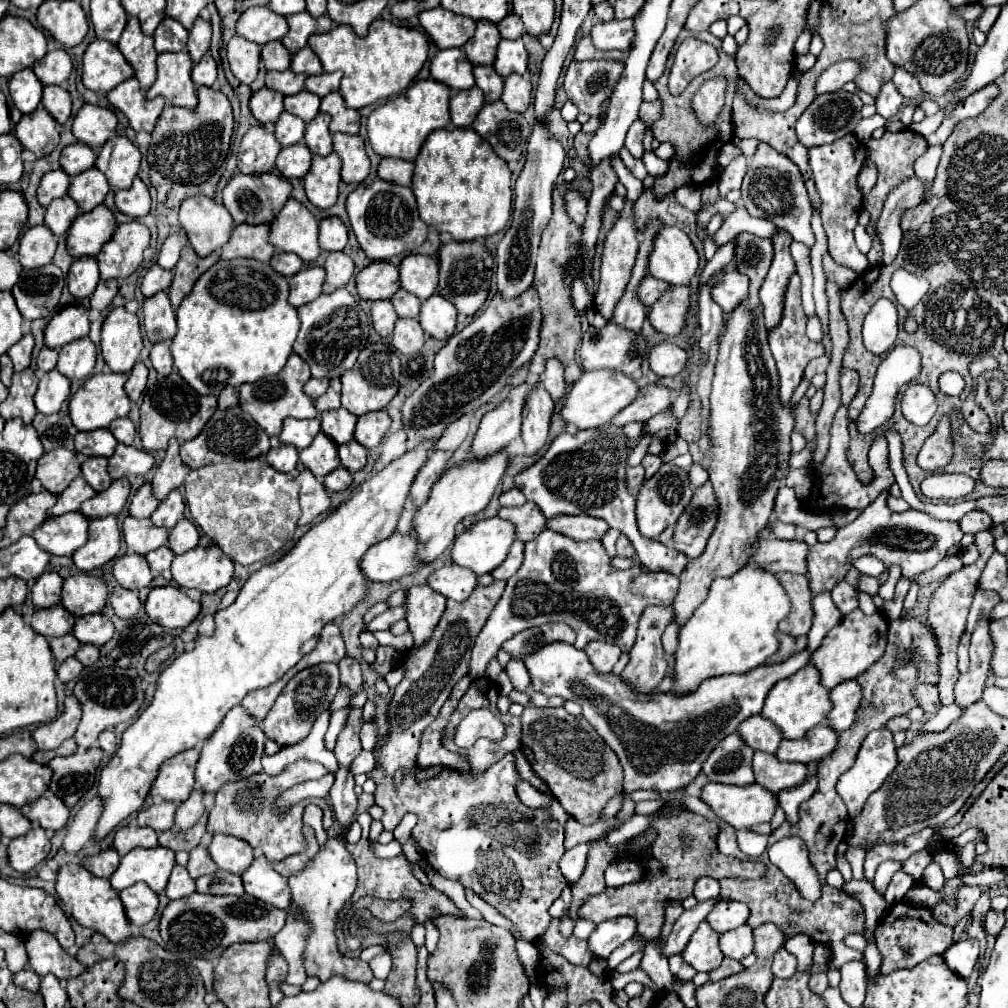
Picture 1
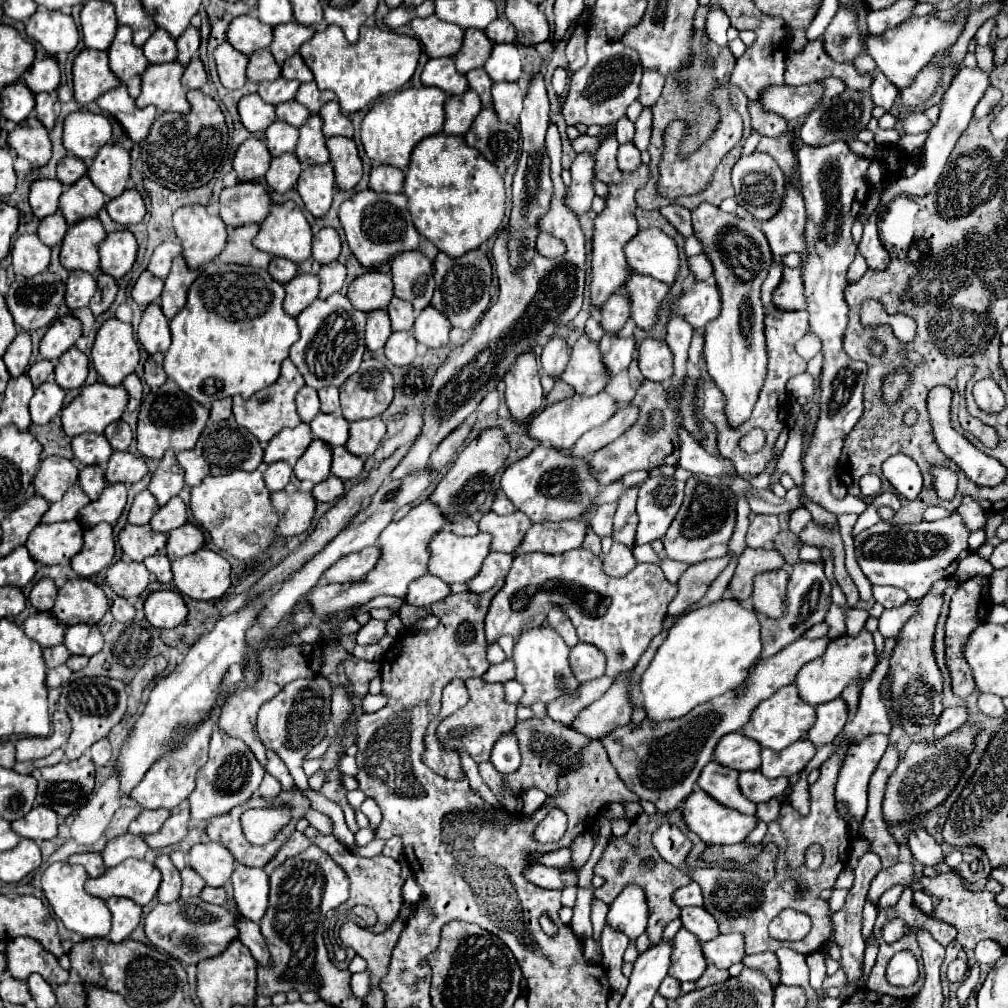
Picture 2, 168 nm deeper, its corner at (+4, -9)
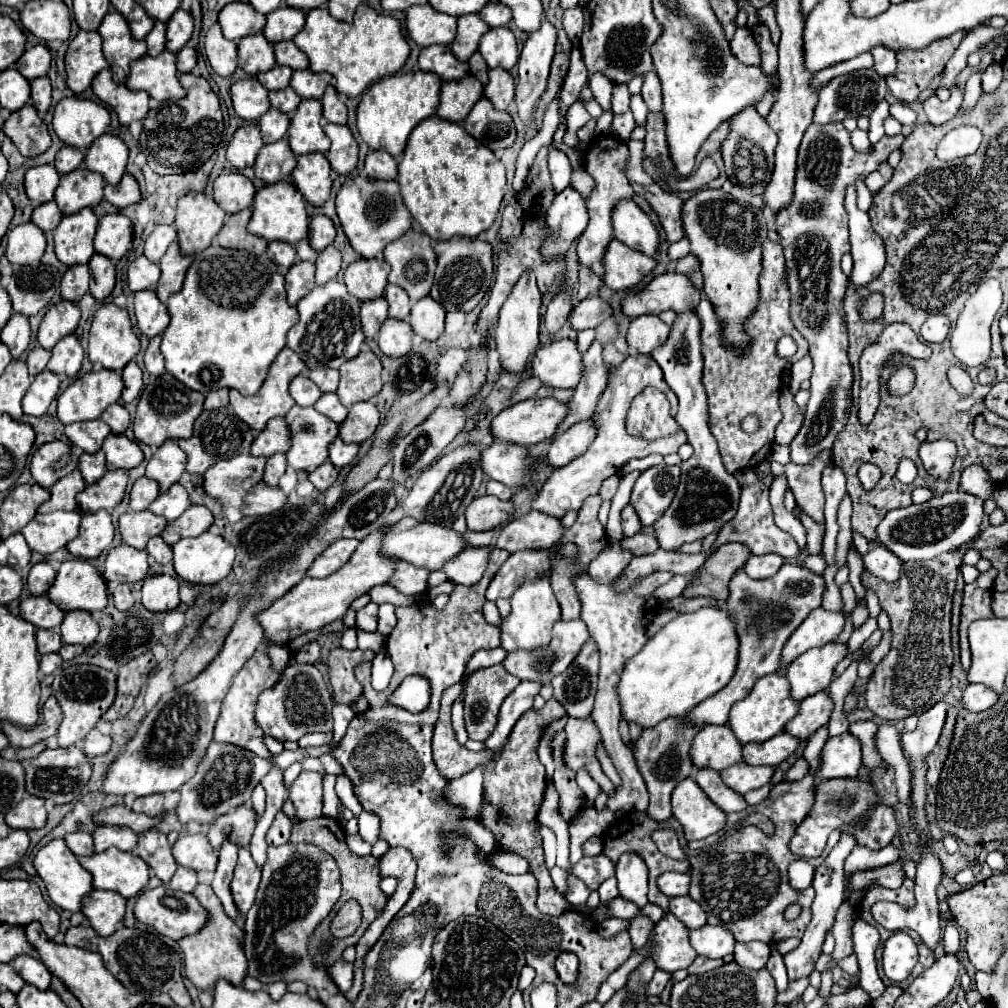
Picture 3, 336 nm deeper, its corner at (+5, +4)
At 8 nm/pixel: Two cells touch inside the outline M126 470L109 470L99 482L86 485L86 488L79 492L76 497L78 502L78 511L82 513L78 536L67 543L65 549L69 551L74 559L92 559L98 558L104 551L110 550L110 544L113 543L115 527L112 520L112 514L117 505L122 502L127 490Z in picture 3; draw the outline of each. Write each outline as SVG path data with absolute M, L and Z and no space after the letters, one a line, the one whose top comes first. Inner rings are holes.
M109 470L99 482L86 485L76 497L80 513L94 513L105 510L113 513L115 507L122 502L127 490L126 470Z
M105 510L82 513L78 536L65 547L74 559L95 559L110 550L116 529L111 522L112 514Z

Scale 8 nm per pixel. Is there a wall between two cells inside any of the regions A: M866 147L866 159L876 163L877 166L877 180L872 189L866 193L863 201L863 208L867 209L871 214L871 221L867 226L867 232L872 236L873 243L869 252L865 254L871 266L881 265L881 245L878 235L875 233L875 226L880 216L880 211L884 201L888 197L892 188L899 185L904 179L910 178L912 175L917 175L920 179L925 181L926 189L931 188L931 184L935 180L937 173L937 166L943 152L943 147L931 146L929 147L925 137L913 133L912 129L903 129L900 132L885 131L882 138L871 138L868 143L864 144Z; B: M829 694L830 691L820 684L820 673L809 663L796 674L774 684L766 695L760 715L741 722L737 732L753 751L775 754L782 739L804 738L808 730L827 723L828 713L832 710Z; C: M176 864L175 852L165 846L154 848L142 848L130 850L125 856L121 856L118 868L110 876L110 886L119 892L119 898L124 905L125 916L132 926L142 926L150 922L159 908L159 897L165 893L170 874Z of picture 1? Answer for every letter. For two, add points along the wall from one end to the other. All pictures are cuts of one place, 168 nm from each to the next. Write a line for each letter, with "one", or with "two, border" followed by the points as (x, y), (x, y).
A: two, border (929, 147), (914, 161), (915, 174)
B: two, border (760, 715), (769, 719), (779, 730), (783, 738)
C: two, border (119, 892), (127, 885), (143, 881), (157, 895)

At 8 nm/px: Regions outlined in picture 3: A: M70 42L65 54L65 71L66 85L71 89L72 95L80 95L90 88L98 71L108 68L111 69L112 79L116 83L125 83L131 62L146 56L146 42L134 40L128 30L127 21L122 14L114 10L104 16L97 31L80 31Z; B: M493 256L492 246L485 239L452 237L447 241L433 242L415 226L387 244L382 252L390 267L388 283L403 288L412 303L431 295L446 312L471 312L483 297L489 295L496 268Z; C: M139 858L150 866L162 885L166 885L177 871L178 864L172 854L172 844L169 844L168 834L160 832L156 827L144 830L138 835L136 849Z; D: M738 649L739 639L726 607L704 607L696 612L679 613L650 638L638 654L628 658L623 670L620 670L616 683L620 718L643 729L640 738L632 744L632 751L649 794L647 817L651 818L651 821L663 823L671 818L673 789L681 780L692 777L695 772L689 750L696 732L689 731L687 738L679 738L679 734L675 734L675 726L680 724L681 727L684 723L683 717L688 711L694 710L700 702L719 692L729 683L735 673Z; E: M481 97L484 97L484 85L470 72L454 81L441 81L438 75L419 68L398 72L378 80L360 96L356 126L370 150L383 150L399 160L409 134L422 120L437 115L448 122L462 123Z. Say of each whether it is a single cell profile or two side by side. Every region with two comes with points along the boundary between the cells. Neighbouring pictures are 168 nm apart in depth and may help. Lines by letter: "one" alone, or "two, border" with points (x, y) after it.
A: two, border (95, 31), (101, 39), (102, 54), (109, 67)
B: two, border (433, 242), (436, 266), (429, 290), (430, 294)
C: one
D: two, border (682, 718), (666, 718), (656, 725), (643, 729)
E: two, border (442, 81), (440, 83), (438, 104), (435, 110), (436, 114)

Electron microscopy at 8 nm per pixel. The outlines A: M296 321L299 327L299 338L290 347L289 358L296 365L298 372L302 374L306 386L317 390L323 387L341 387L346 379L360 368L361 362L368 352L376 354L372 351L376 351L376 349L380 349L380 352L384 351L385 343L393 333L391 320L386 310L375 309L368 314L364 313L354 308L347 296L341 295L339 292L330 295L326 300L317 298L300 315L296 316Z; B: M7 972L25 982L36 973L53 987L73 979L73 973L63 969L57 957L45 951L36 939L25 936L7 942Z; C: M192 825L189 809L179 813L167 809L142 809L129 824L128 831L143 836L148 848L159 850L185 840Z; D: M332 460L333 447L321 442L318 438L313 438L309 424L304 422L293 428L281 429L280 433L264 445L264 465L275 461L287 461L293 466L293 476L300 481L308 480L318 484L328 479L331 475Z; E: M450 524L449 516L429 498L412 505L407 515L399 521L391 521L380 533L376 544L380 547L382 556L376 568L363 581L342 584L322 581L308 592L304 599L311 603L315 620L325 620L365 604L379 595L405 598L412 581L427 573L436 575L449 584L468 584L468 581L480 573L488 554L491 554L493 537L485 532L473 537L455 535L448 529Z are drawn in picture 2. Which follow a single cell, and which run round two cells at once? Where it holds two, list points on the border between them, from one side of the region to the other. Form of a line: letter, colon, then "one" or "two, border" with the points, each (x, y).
A: two, border (367, 314), (364, 325), (364, 341), (368, 351)
B: one
C: two, border (171, 812), (156, 832), (143, 836)
D: two, border (313, 438), (303, 452), (292, 465)
E: two, border (447, 529), (443, 529), (429, 543), (430, 557), (427, 564), (429, 572)

